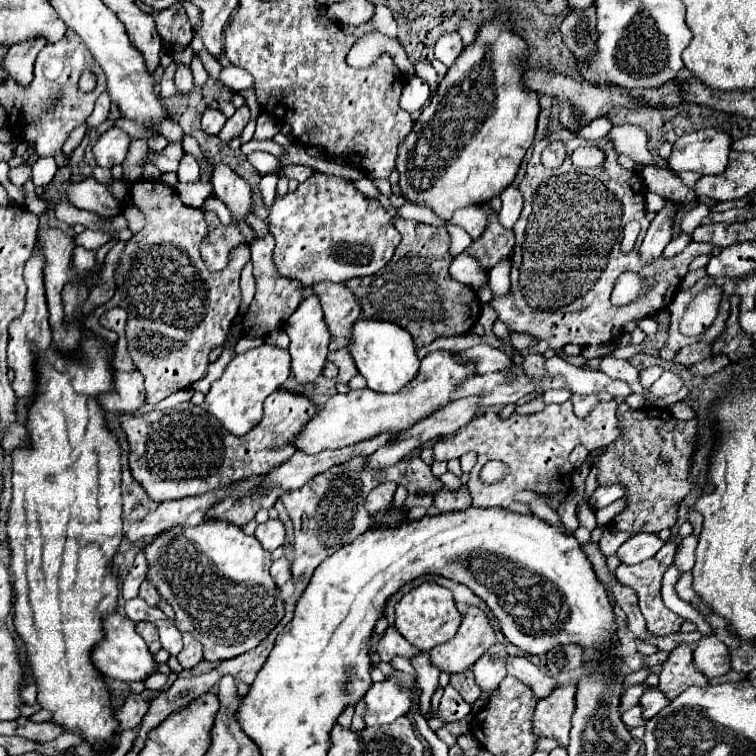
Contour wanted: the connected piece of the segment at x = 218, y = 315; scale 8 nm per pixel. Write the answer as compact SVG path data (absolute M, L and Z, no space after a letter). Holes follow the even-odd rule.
M140 181L138 185L132 187L132 201L142 209L146 215L146 225L140 233L136 233L128 243L124 253L120 255L120 265L116 269L116 293L114 297L98 307L94 313L102 315L106 309L112 307L122 307L128 311L128 321L126 321L126 337L128 337L128 351L138 367L138 371L144 375L144 387L146 387L146 397L148 403L154 405L168 397L174 391L188 389L192 383L198 379L206 377L208 365L210 365L210 351L214 347L220 347L232 327L234 317L238 315L240 309L240 269L244 263L250 259L250 245L240 243L238 247L232 249L230 261L222 271L208 271L200 257L200 245L208 235L208 225L204 221L202 209L188 207L178 199L178 193L164 185L164 183L154 183L154 181ZM152 367L160 369L160 375L152 371Z

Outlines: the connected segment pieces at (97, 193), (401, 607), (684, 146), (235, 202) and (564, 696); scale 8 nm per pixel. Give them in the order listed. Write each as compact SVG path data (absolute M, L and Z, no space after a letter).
M94 177L70 185L68 197L74 207L94 211L102 217L116 217L122 213L122 203L112 195L110 185L98 183Z
M422 583L414 589L410 589L398 603L396 603L396 629L420 651L430 651L432 647L446 643L456 635L456 629L462 621L454 599L452 591L446 587L440 587L436 583Z
M712 127L698 129L694 133L682 135L672 149L672 161L668 159L670 167L674 171L696 171L700 175L718 175L728 165L728 153L732 147L732 139L724 131L716 131Z
M214 163L212 171L212 185L216 197L226 203L232 211L236 221L242 221L244 215L250 211L250 185L238 177L226 163Z
M572 683L560 685L552 697L540 699L532 717L532 731L540 737L556 739L560 747L568 745L568 733L572 727L576 687Z

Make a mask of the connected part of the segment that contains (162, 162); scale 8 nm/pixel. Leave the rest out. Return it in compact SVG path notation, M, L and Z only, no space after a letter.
M168 143L160 153L148 151L146 159L152 161L164 173L164 171L176 171L180 157L182 157L182 145L180 143Z

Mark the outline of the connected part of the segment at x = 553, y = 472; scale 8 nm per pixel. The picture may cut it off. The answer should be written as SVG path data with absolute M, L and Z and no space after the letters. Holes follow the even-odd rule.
M614 399L600 401L584 419L578 419L574 415L570 401L560 405L546 405L540 413L532 415L512 413L508 419L500 419L496 411L482 411L464 429L432 445L434 461L462 457L468 451L478 453L478 463L470 471L470 481L466 483L472 495L472 507L508 508L515 494L523 490L536 491L540 495L552 495L556 491L568 493L572 487L572 467L568 461L572 449L582 443L588 447L588 451L592 451L600 445L610 445L612 441L616 441L616 437L620 437L616 407L618 405ZM492 459L504 461L510 467L510 473L496 485L484 485L478 475L484 463Z

